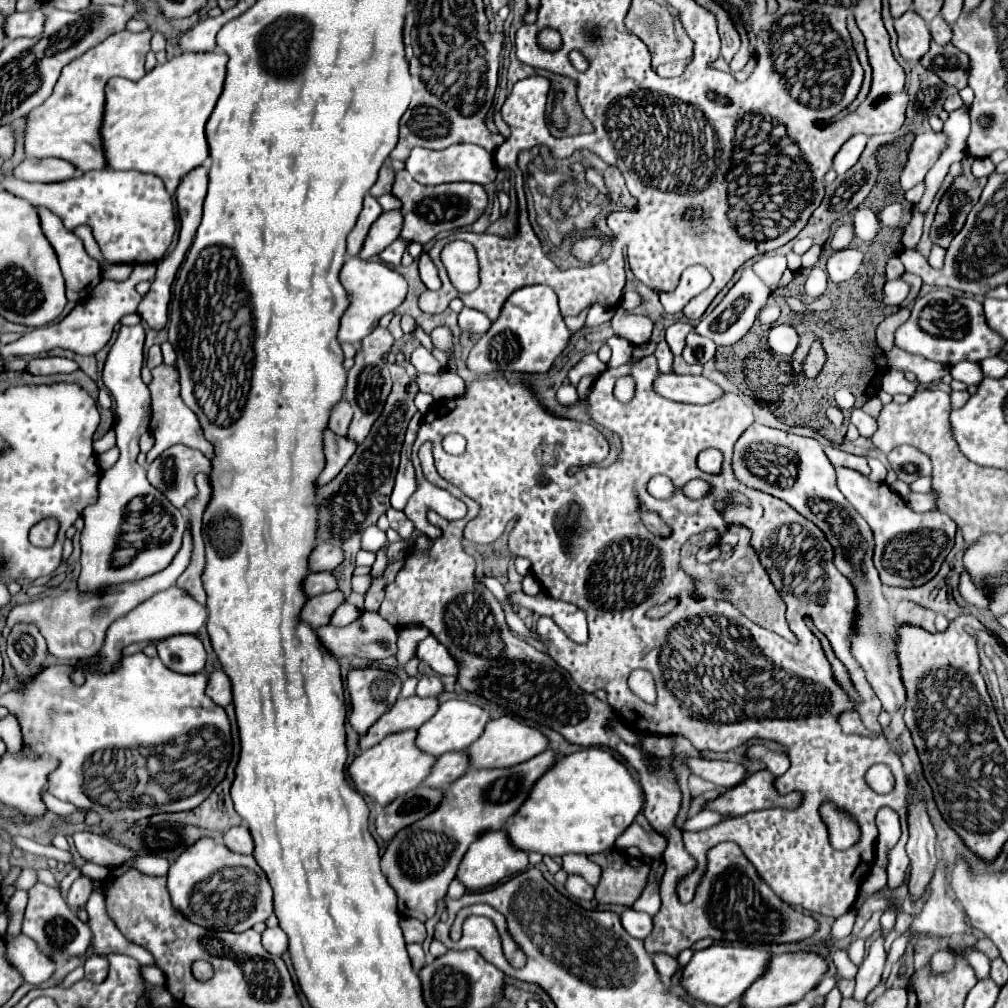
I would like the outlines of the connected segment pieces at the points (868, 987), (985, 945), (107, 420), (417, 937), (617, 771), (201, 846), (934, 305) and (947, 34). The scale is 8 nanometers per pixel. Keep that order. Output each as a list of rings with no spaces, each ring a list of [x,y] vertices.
[[[878,937],[872,943],[868,957],[864,959],[864,963],[860,965],[860,969],[856,973],[856,991],[854,991],[856,999],[866,999],[868,993],[880,983],[882,971],[884,971],[884,961],[886,961],[884,937]]]
[[[978,939],[978,941],[974,943],[974,949],[978,949],[980,953],[984,953],[990,961],[994,961],[994,959],[998,959],[998,957],[1000,957],[998,949],[994,947],[994,943],[992,943],[990,939]]]
[[[100,409],[100,415],[102,415],[102,421],[100,421],[100,425],[98,425],[96,433],[94,433],[94,439],[100,439],[100,437],[102,437],[106,431],[110,431],[112,425],[114,425],[114,415],[112,415],[112,411]]]
[[[402,917],[400,919],[400,927],[404,931],[406,943],[422,943],[426,939],[426,927],[418,919],[410,919],[410,917],[406,919],[406,917]]]
[[[590,747],[586,751],[578,751],[566,755],[556,761],[556,765],[538,779],[532,787],[530,797],[518,809],[518,813],[508,823],[510,841],[528,853],[536,851],[550,857],[562,857],[566,853],[602,853],[614,847],[614,841],[632,825],[636,815],[644,807],[644,793],[638,781],[630,775],[630,771],[606,749]]]
[[[204,837],[190,845],[168,871],[168,891],[172,905],[192,923],[206,929],[242,933],[274,913],[272,887],[252,855],[228,851],[224,843]]]
[[[936,289],[924,297],[918,297],[910,319],[896,331],[896,345],[900,349],[942,365],[956,365],[960,361],[978,363],[986,357],[998,355],[1004,343],[1006,339],[988,327],[982,303],[978,299],[954,295],[948,289]]]
[[[938,15],[936,19],[932,19],[930,23],[928,23],[928,27],[930,27],[930,35],[932,35],[932,39],[938,43],[938,45],[946,45],[950,39],[952,39],[952,31],[950,31],[950,25]]]

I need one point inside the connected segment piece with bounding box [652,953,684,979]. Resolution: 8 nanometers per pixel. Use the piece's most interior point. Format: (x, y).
(668, 966)

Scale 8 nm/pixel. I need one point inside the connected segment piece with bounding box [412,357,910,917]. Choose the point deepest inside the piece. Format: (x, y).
(745, 689)

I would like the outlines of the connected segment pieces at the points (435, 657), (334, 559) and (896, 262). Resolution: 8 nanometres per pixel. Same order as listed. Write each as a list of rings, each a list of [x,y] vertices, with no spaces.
[[[428,635],[418,643],[418,659],[426,661],[438,675],[458,675],[460,671],[456,659],[434,635]]]
[[[322,543],[322,545],[318,545],[312,551],[312,555],[310,555],[310,567],[312,567],[312,571],[334,571],[344,561],[342,557],[344,555],[342,555],[340,547]]]
[[[892,257],[890,261],[888,261],[888,265],[886,265],[886,279],[890,281],[890,279],[898,279],[898,277],[902,277],[906,273],[906,269],[904,269],[904,265],[902,265],[902,261],[898,259],[898,257]]]

